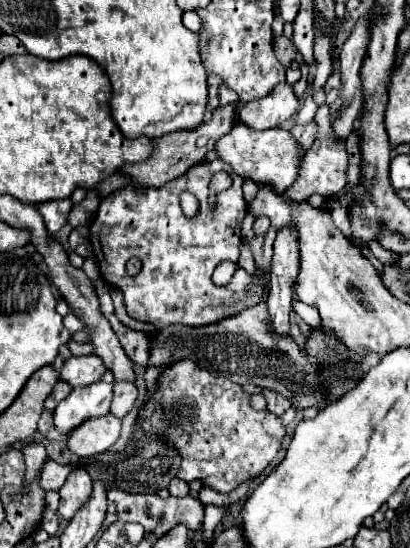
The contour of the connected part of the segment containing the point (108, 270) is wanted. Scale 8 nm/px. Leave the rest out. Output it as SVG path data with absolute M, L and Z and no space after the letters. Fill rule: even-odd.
M214 160L214 162L200 162L198 166L190 168L180 178L170 180L166 186L160 186L154 190L138 190L138 186L128 184L102 200L102 204L96 212L96 218L90 226L90 244L94 248L94 258L98 262L102 278L124 294L124 304L126 304L126 312L130 318L154 324L158 328L168 326L168 324L206 326L210 322L224 320L228 314L232 316L234 312L250 308L264 298L262 286L252 284L252 276L244 268L238 268L226 286L216 286L212 282L212 272L222 260L238 262L238 258L240 258L238 246L242 244L242 220L248 210L248 204L242 196L242 182L244 182L244 178L234 174L234 170L230 170L230 166L226 166L226 162ZM220 170L230 174L232 186L228 190L222 190L216 194L218 206L212 208L208 204L210 176L214 176L214 172L220 172ZM184 190L192 192L200 200L200 214L194 220L188 220L182 214L180 192L184 192ZM130 258L142 260L142 270L136 276L130 276L126 272L126 262Z

